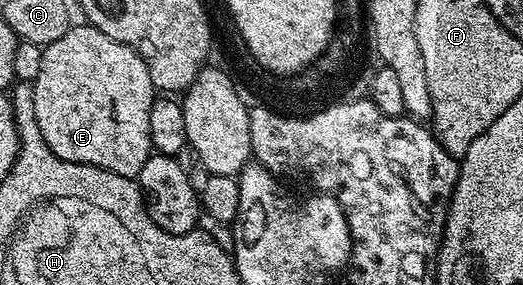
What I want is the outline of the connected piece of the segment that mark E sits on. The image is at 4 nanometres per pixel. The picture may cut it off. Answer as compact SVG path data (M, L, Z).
M73 26L61 39L48 44L42 53L42 69L30 84L34 97L34 117L42 133L42 141L50 145L50 153L62 161L94 165L127 179L136 179L148 156L153 154L150 141L150 109L154 88L148 67L132 47L106 37L97 27Z

